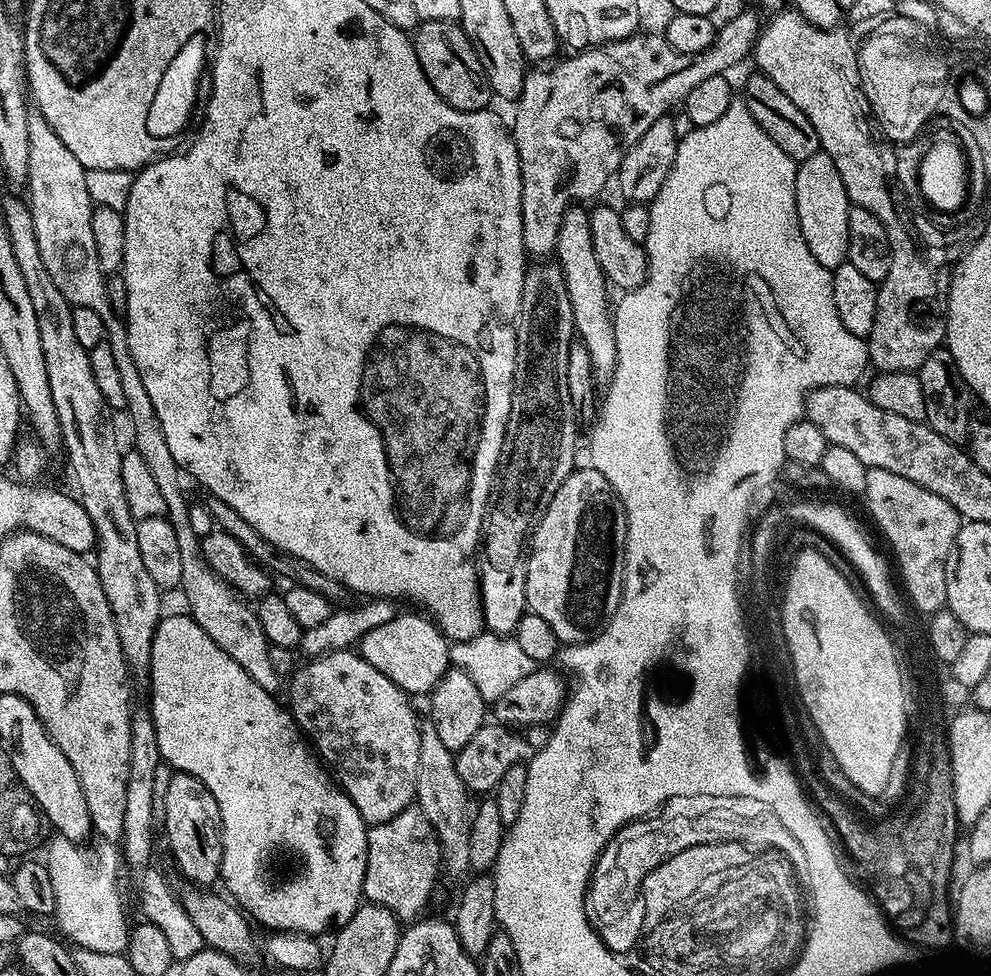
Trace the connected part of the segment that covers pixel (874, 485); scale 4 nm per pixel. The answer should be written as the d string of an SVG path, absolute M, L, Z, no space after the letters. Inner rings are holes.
M870 468L868 469L868 473L866 474L866 486L864 487L863 493L862 493L863 499L868 499L868 512L870 515L873 516L874 519L876 519L876 524L878 527L880 527L880 532L882 535L885 536L886 539L888 539L888 544L890 547L892 547L892 552L894 555L896 555L896 562L894 560L895 567L900 567L900 576L902 579L904 579L904 586L902 582L902 588L903 591L906 593L908 591L908 596L910 599L912 599L912 604L914 607L917 608L918 611L924 612L923 614L931 614L933 612L939 612L941 608L945 607L948 603L948 599L946 598L946 566L948 565L948 555L952 552L952 547L954 546L954 542L956 541L956 535L958 534L958 530L960 529L962 518L958 514L958 510L954 510L954 506L950 506L950 502L946 502L946 498L940 498L938 494L934 494L930 490L926 490L922 486L918 486L918 482L910 482L910 478L902 478L902 474L892 474L890 470L886 470L885 468Z

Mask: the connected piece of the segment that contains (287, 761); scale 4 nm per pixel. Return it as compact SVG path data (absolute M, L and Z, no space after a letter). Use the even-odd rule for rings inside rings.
M191 615L168 616L161 619L154 634L152 643L152 667L150 669L150 681L152 680L152 704L150 711L154 728L158 734L158 750L163 763L169 768L185 772L191 776L197 776L214 794L214 802L218 802L220 811L220 825L222 826L222 866L220 867L220 880L224 884L223 891L253 921L265 924L272 932L304 932L307 936L323 937L323 932L331 933L338 930L360 909L364 894L364 875L366 874L366 854L368 853L368 830L369 825L365 824L362 814L358 814L358 806L350 802L343 788L336 783L335 779L326 771L325 765L314 755L309 741L305 739L296 721L293 720L291 711L283 703L276 701L273 693L262 690L202 626L193 620Z

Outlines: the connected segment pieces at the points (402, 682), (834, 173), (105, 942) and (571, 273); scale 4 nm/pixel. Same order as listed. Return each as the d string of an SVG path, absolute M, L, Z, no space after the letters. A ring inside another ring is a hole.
M398 614L390 622L375 627L362 637L358 645L358 655L374 670L382 670L390 682L397 684L413 697L427 697L432 687L448 672L448 647L450 641L427 615L404 616Z
M821 150L810 154L810 158L799 161L794 182L794 198L798 210L798 226L802 230L802 238L806 238L806 247L810 250L810 254L814 254L814 258L818 262L822 262L822 266L826 266L829 270L845 263L848 259L848 209L850 201L846 194L846 186L842 186L842 174L838 174L838 166L834 166L830 154Z
M56 838L56 841L48 848L48 857L46 857L46 863L48 869L50 870L50 879L54 881L54 898L56 899L56 915L54 917L54 923L65 932L73 941L71 942L75 947L85 948L86 950L94 950L98 954L124 954L128 950L128 937L130 935L130 923L124 917L124 904L120 901L120 896L116 893L116 860L118 864L118 852L114 849L115 847L108 846L104 853L101 856L87 856L83 852L81 845L74 840L65 840L63 838Z
M573 206L566 210L566 214L562 214L562 226L558 226L558 242L556 243L556 250L554 253L555 263L559 264L562 270L562 278L566 282L566 294L570 294L570 310L574 314L574 322L572 323L575 335L578 340L585 344L586 350L590 354L590 362L593 364L593 370L595 375L599 377L601 381L607 382L612 379L612 371L616 368L616 343L614 342L614 330L612 329L612 318L613 313L610 311L610 304L608 308L608 291L610 291L610 285L604 278L604 271L602 266L598 266L598 254L594 254L594 237L590 235L590 220L589 220L589 209L584 206Z

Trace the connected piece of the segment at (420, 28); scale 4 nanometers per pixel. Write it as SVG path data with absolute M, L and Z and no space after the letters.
M421 22L410 36L414 54L418 54L418 66L426 74L426 82L438 90L438 94L450 106L463 112L483 112L493 103L492 87L488 84L482 62L457 22Z

